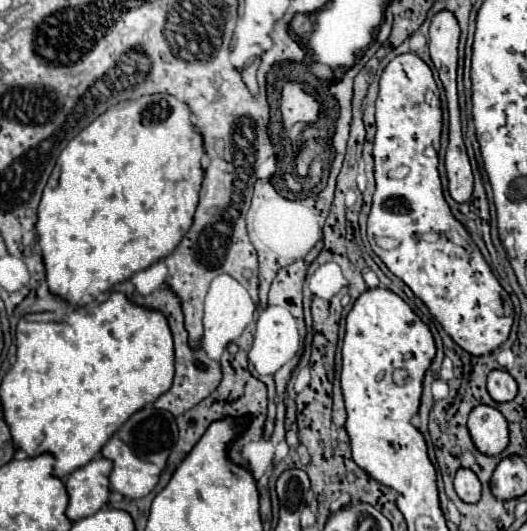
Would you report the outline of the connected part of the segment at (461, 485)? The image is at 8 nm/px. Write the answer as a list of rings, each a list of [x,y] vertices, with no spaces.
[[[459,468],[457,470],[457,474],[455,474],[455,492],[467,504],[475,504],[481,498],[481,482],[475,476],[473,470],[469,470],[469,468]]]

